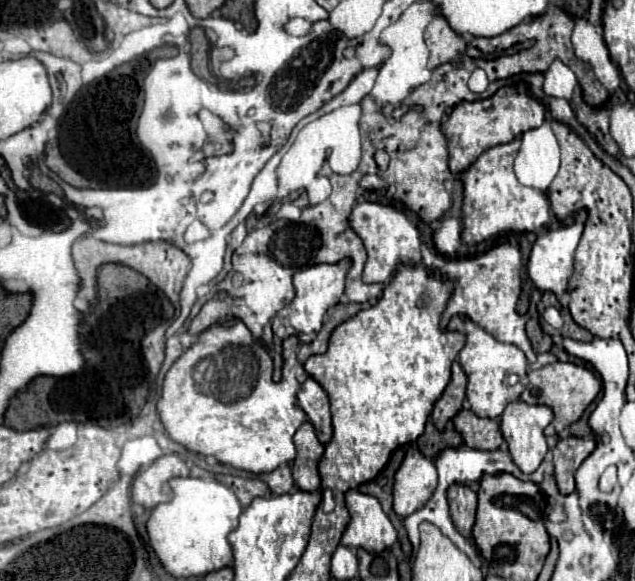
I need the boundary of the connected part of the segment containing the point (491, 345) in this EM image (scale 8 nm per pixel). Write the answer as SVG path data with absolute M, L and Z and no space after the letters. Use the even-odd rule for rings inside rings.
M454 316L452 328L466 334L466 344L458 354L458 362L460 362L460 366L464 368L464 372L468 376L466 398L470 402L470 410L474 414L478 414L480 418L498 418L504 412L504 408L510 402L518 400L518 396L524 390L522 380L512 386L512 384L508 384L508 376L510 374L516 374L520 378L526 376L526 370L528 370L526 356L516 346L498 342L492 334L488 334L484 328L480 328L478 324L474 324L472 320L468 320L464 316Z

